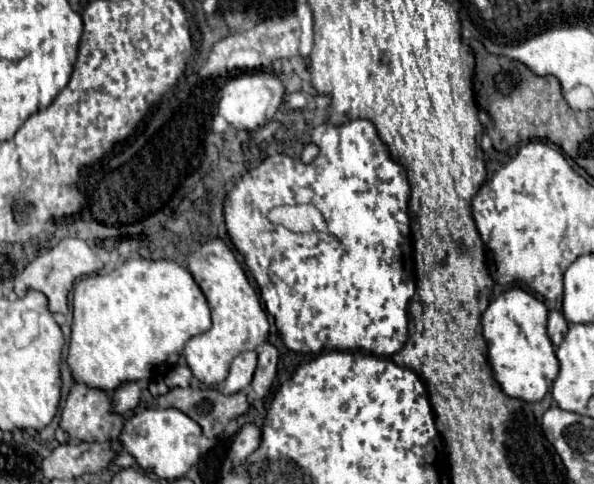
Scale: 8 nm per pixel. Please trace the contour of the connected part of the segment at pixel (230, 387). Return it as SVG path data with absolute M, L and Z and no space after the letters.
M256 351L240 353L230 365L230 373L224 381L224 395L232 395L246 389L252 381L254 371L256 371Z

